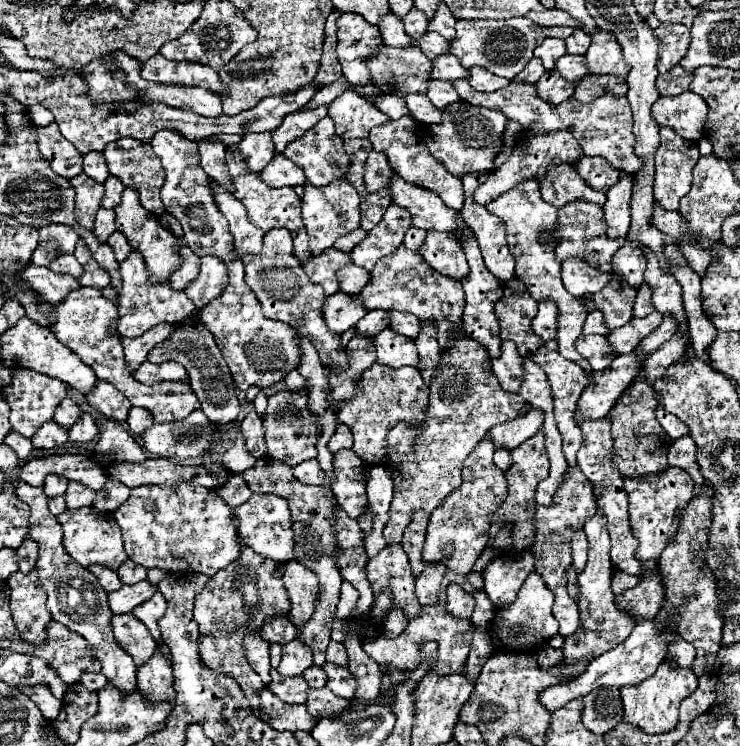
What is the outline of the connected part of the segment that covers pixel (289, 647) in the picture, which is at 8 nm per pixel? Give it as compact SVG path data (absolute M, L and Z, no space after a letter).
M297 639L283 645L283 659L277 667L281 675L301 675L307 667L313 665L313 655L307 645L299 643Z

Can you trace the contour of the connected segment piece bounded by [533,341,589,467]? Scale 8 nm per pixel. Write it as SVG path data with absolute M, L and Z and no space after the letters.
M547 341L545 345L541 345L539 351L533 355L533 361L547 373L547 379L549 379L549 385L551 385L551 395L553 395L553 413L555 413L557 427L559 427L561 437L563 437L563 453L565 453L567 463L571 467L577 467L575 453L579 451L579 445L581 445L583 439L581 439L581 433L579 433L579 425L575 425L575 421L573 421L573 409L577 407L579 395L583 393L585 385L589 383L587 375L583 373L583 369L579 369L579 365L575 365L575 361L567 361L565 357L559 355L555 341Z

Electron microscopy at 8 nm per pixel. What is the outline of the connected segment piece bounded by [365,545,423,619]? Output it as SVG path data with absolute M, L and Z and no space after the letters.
M387 545L377 557L367 561L365 571L367 571L367 579L373 587L373 597L377 597L383 589L387 589L387 591L391 591L391 597L393 597L393 609L403 609L403 613L407 613L407 619L419 617L423 607L419 605L419 601L415 601L415 577L411 573L407 555L403 553L401 545Z

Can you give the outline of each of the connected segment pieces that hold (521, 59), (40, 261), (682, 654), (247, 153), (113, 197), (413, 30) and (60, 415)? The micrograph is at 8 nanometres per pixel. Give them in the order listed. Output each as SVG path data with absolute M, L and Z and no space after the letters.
M513 17L513 19L461 19L455 23L457 39L449 41L451 55L459 57L461 65L465 69L471 69L475 65L481 65L489 69L491 73L513 79L533 57L533 49L537 43L541 43L545 37L557 37L567 39L573 29L571 27L541 27L535 25L527 17Z
M53 223L53 225L39 227L39 243L37 243L37 251L31 257L31 263L47 267L59 255L73 253L77 241L79 235L69 225Z
M679 639L679 641L671 643L671 649L669 649L667 655L669 655L669 657L675 657L679 667L693 667L693 661L695 661L695 647L693 647L689 641Z
M247 133L237 147L251 171L261 171L275 155L271 133Z
M109 175L109 177L107 177L107 183L103 183L103 185L105 185L105 197L103 197L103 201L101 201L101 207L113 209L113 207L121 201L123 183L119 183L119 177Z
M411 9L411 13L403 15L401 17L403 25L405 25L405 31L409 37L419 37L427 31L427 17L423 17L423 13L419 13L419 9Z
M65 397L65 399L57 405L55 415L53 415L53 421L69 429L69 427L77 421L77 417L79 417L79 415L81 415L81 407L79 407L79 405L75 405L69 397Z

